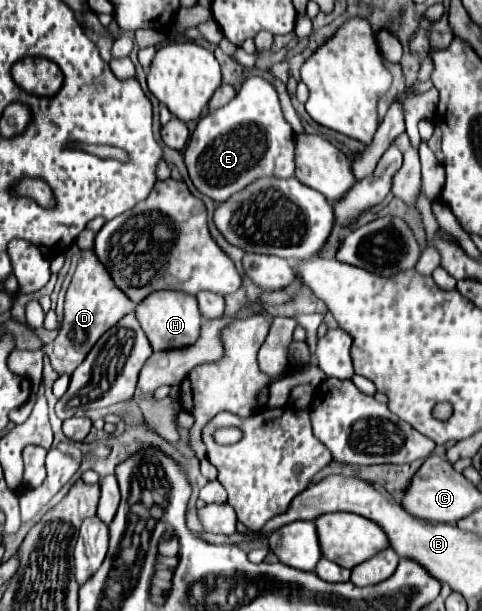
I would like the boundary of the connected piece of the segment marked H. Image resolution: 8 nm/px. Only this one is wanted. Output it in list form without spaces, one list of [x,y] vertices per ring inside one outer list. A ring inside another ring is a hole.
[[[170,290],[154,292],[154,294],[150,294],[150,298],[146,298],[146,302],[140,302],[136,306],[136,318],[142,326],[142,330],[146,332],[154,352],[186,348],[186,346],[192,346],[200,338],[202,314],[198,310],[196,296],[178,294],[178,292],[170,292]]]

